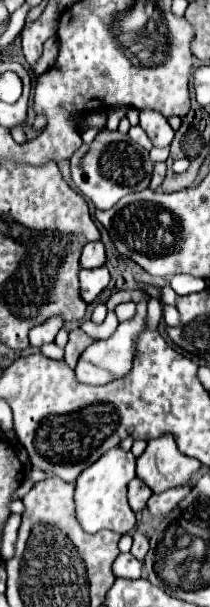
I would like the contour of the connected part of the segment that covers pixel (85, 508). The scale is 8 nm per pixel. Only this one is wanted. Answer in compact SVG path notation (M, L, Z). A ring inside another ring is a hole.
M120 448L108 450L98 462L88 466L76 480L74 504L76 504L76 520L80 526L94 534L98 530L114 530L118 534L126 534L136 526L136 516L128 506L126 488L128 482L136 476L136 458L132 452L124 452Z

